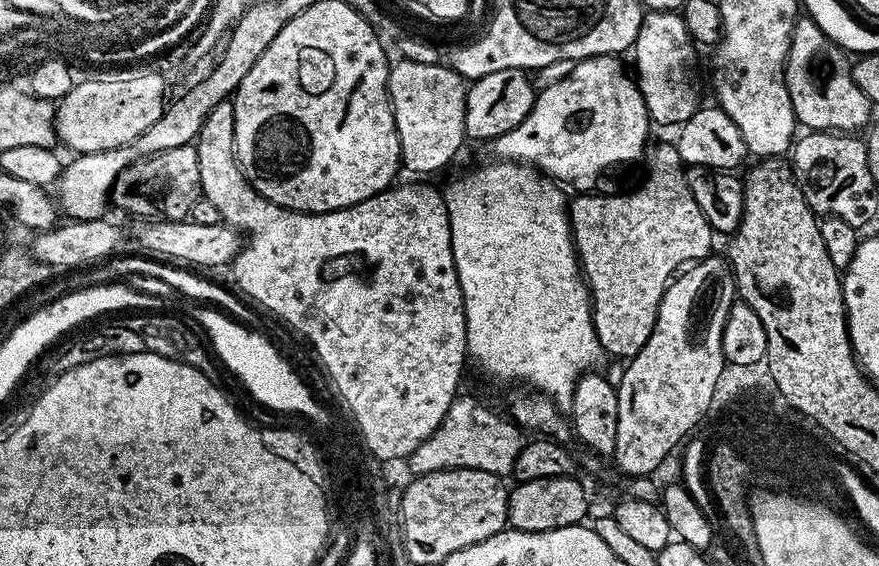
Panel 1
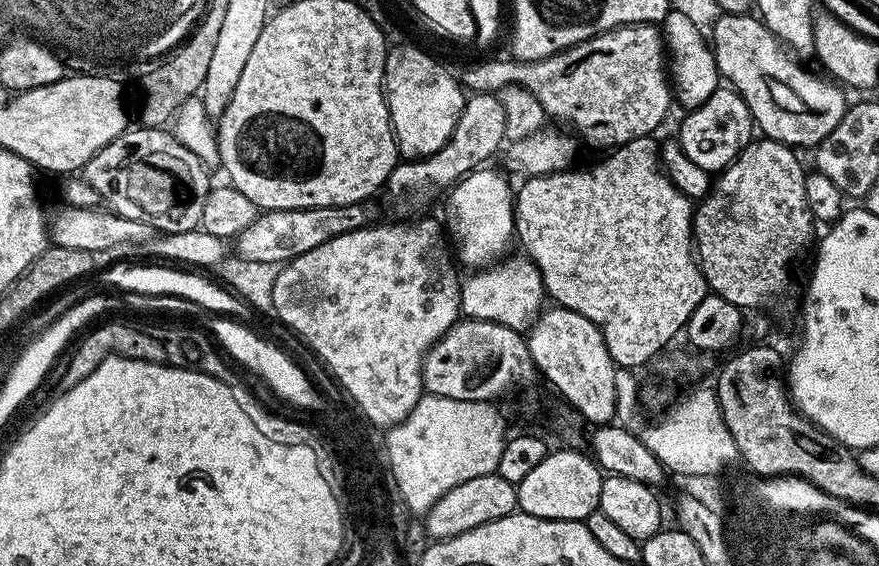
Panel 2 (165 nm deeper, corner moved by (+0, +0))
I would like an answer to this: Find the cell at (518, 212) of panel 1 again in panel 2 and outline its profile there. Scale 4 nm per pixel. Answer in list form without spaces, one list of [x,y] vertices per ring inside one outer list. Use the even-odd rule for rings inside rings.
[[[523,255],[505,258],[463,281],[460,290],[460,311],[474,320],[489,320],[517,330],[531,328],[546,304],[546,293],[540,272]],[[513,259],[513,260],[512,260]],[[545,300],[545,301],[544,301]]]

